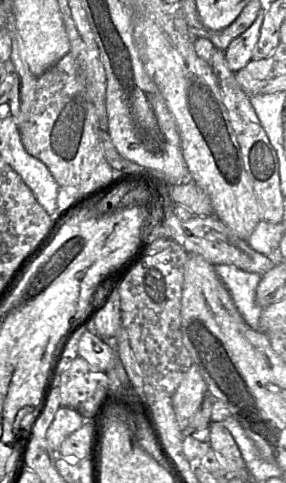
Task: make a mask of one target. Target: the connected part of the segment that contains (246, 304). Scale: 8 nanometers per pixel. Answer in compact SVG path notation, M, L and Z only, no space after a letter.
M214 265L215 271L229 290L238 311L254 330L260 330L260 316L263 308L255 302L256 288L262 275L246 272L234 265Z

